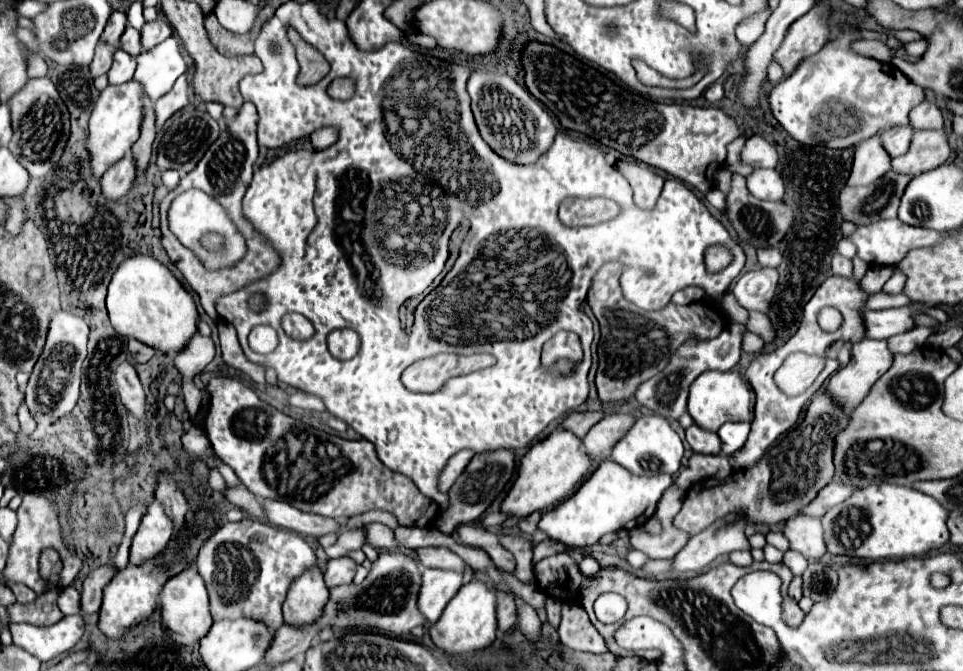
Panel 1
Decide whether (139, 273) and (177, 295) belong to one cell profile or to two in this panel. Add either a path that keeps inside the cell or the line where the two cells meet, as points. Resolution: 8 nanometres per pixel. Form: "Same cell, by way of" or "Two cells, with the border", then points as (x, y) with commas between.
Same cell, by way of (147, 279), (177, 299)

